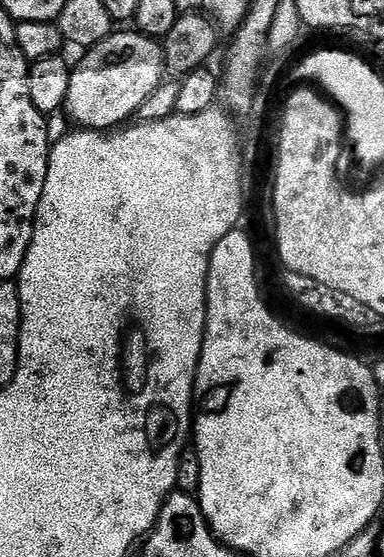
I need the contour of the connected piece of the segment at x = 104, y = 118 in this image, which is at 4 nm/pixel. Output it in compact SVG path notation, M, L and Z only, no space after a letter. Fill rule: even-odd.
M113 32L101 44L86 51L83 63L72 69L65 114L84 130L110 131L139 113L141 104L165 81L163 47L146 34ZM126 118L131 118L127 119Z

